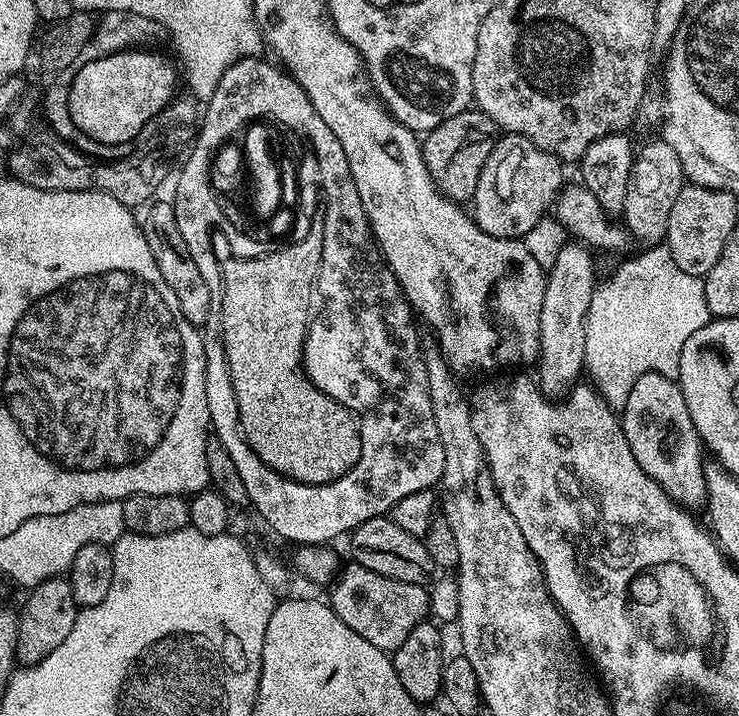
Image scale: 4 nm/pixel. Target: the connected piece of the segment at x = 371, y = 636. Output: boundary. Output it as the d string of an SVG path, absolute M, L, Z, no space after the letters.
M348 562L343 568L344 565L331 585L331 608L338 618L342 618L342 622L346 622L346 626L350 626L350 630L362 634L366 642L386 653L395 652L402 642L406 642L406 634L410 634L410 630L414 630L414 626L418 626L429 615L429 589L422 584L382 578L382 574L374 574L374 570L366 570L366 566L355 562Z

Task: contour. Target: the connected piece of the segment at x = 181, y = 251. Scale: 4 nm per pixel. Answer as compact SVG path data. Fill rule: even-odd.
M153 199L147 205L148 213L145 214L144 220L142 216L144 237L150 246L150 254L154 254L154 262L158 270L162 270L162 278L166 278L166 286L170 286L170 290L174 290L174 294L178 297L178 306L186 322L197 326L207 325L214 295L210 286L206 286L206 281L202 278L194 258L190 258L190 250L186 250L186 242L182 242L182 230L178 230L171 199L160 199Z

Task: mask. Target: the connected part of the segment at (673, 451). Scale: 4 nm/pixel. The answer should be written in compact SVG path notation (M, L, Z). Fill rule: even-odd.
M657 372L642 374L644 380L644 460L636 460L674 503L689 510L703 509L708 498L704 477L706 452L696 432L682 390L676 380Z

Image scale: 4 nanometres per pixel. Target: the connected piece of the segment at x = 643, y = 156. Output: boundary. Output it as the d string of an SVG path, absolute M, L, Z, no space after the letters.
M663 140L648 143L637 151L627 183L626 199L620 213L622 222L631 237L646 240L648 244L667 237L670 209L686 184L686 177L674 148Z

